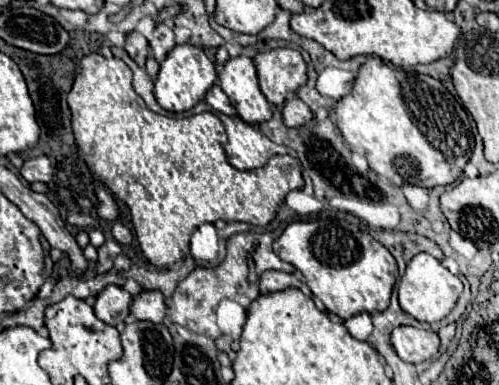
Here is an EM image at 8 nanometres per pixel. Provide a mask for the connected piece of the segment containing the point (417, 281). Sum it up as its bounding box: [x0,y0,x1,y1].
[398,252,462,322]

